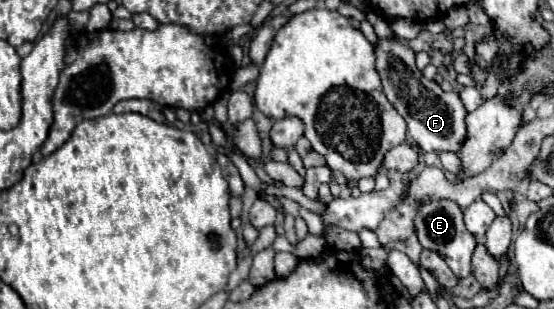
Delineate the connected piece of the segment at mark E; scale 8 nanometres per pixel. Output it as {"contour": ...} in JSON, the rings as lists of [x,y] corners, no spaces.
{"contour":[[[453,200],[421,202],[415,218],[415,234],[419,238],[419,244],[427,250],[435,250],[457,278],[467,278],[471,274],[471,256],[477,246],[477,238],[473,238],[473,234],[465,230],[463,210]]]}

